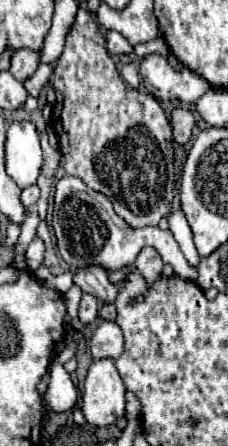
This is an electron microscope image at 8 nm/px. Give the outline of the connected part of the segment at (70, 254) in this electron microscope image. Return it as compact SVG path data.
M62 176L56 184L56 202L54 202L54 232L58 240L58 252L62 260L70 268L90 268L102 266L106 270L120 270L122 266L134 264L136 256L144 246L152 246L160 252L166 264L174 266L174 272L184 280L198 280L198 270L188 264L182 250L178 248L172 232L164 232L156 226L132 228L128 226L112 208L112 202L100 194L90 190L80 178Z

